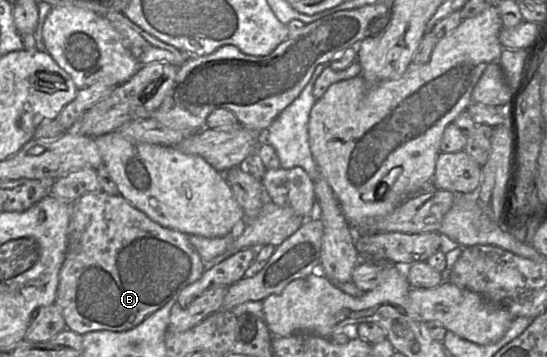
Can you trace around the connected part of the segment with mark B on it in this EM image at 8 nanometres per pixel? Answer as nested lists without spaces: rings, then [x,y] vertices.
[[[102,191],[92,192],[82,196],[72,204],[72,213],[67,230],[66,254],[59,272],[59,283],[54,304],[58,306],[63,315],[66,329],[81,336],[89,332],[102,330],[112,332],[128,331],[142,323],[147,317],[162,308],[170,300],[176,299],[179,293],[185,287],[197,281],[206,269],[207,265],[203,262],[196,249],[190,243],[188,235],[173,229],[162,227],[152,221],[143,212],[132,206],[120,195],[111,196]]]

